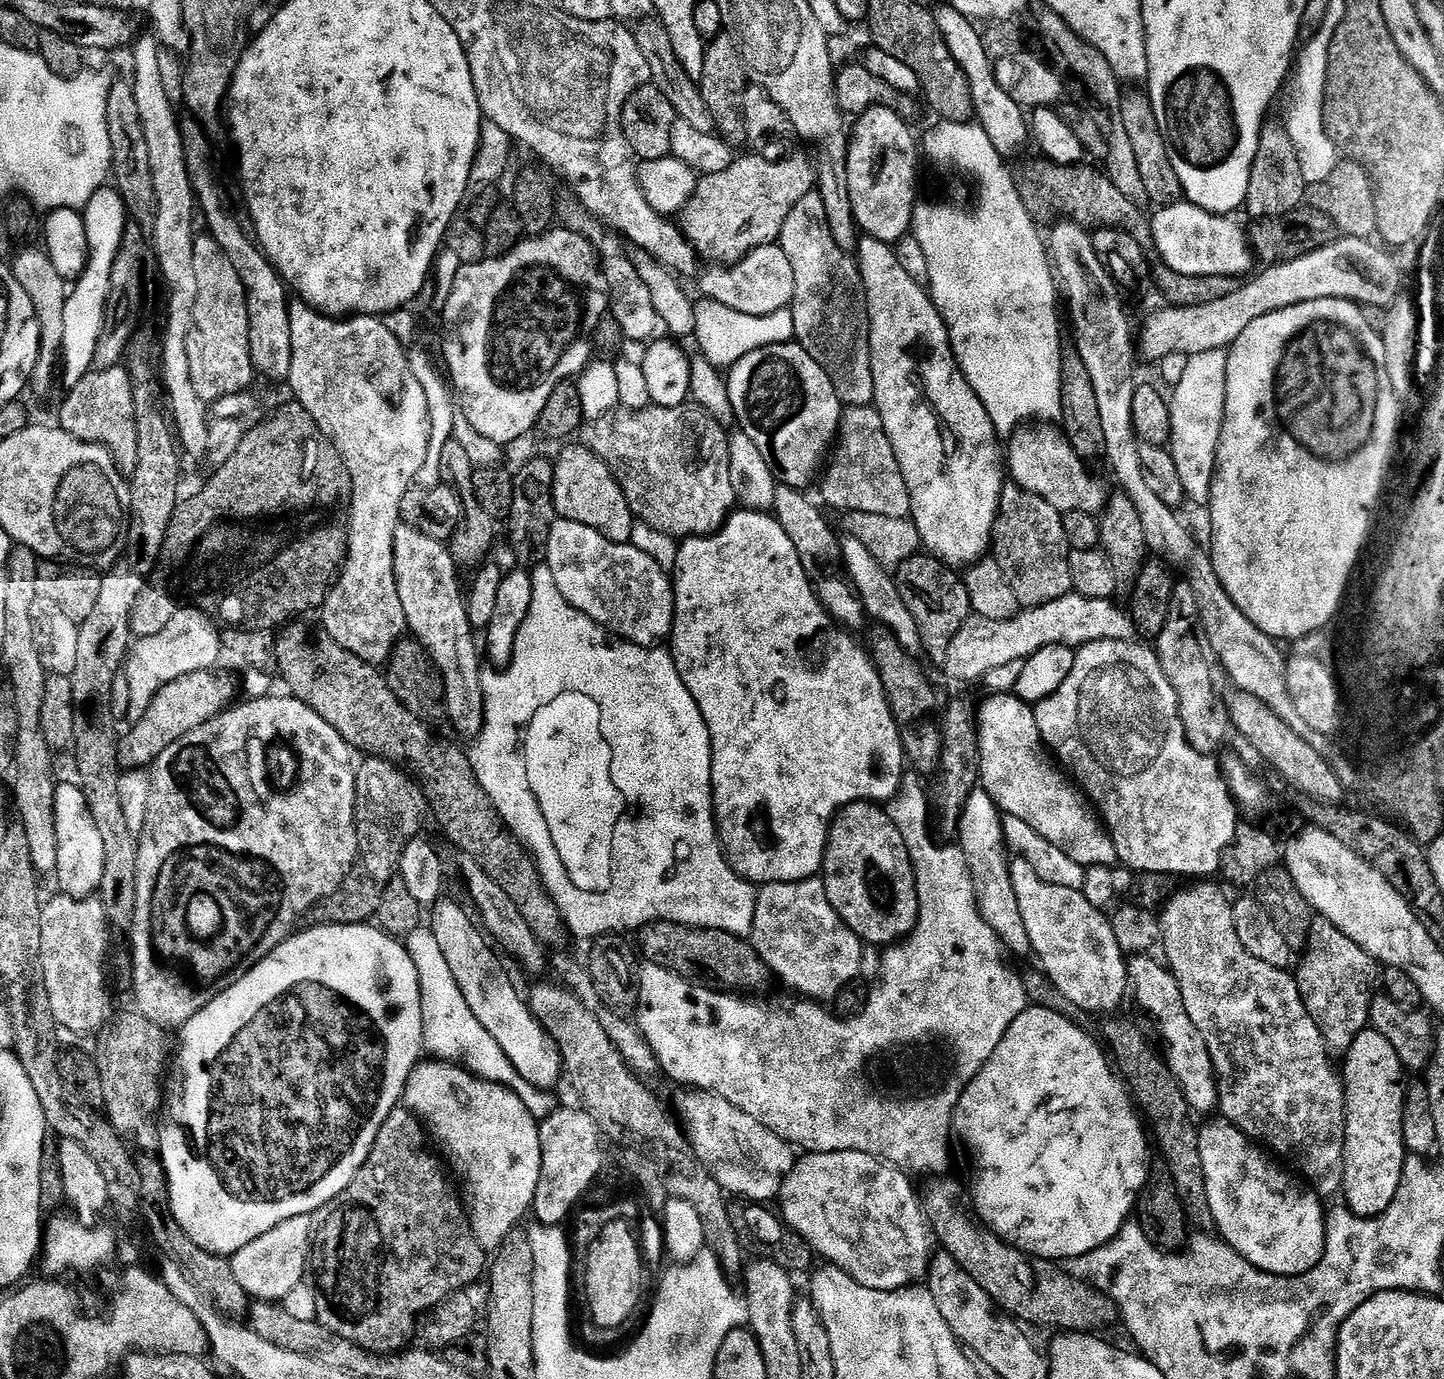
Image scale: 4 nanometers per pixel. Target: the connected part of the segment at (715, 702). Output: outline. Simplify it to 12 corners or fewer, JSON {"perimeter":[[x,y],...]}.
{"perimeter":[[775,515],[679,545],[732,869],[813,879],[906,757]]}

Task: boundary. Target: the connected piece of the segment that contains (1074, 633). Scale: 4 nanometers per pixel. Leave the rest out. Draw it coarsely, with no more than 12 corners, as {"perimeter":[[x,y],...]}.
{"perimeter":[[1069,594],[1006,622],[975,614],[942,665],[983,681],[1042,646],[1131,640],[1112,600]]}

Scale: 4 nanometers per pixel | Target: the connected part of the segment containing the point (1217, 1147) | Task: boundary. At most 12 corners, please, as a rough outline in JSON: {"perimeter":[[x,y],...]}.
{"perimeter":[[1227,1120],[1199,1135],[1223,1243],[1301,1276],[1324,1256],[1321,1197]]}

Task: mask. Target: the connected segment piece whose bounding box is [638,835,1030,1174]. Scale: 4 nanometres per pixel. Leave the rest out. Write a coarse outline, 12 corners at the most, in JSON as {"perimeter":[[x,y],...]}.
{"perimeter":[[963,852],[853,1020],[640,968],[660,1068],[797,1149],[944,1174],[1024,981]]}

